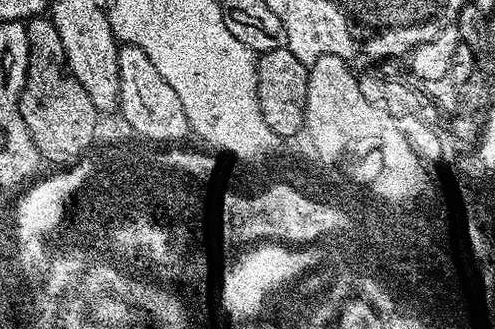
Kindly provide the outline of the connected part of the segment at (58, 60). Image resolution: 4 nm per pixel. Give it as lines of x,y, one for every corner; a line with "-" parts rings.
50,17
30,19
26,27
29,60
25,88
19,97
21,116
25,120
25,128
29,128
29,136
33,136
33,144
37,144
37,152
41,152
44,163
48,163
50,158
70,159
87,145
92,126
96,125
98,112
93,100
89,100
89,92
85,92
85,88
77,84
73,72
67,66
61,36
51,23

